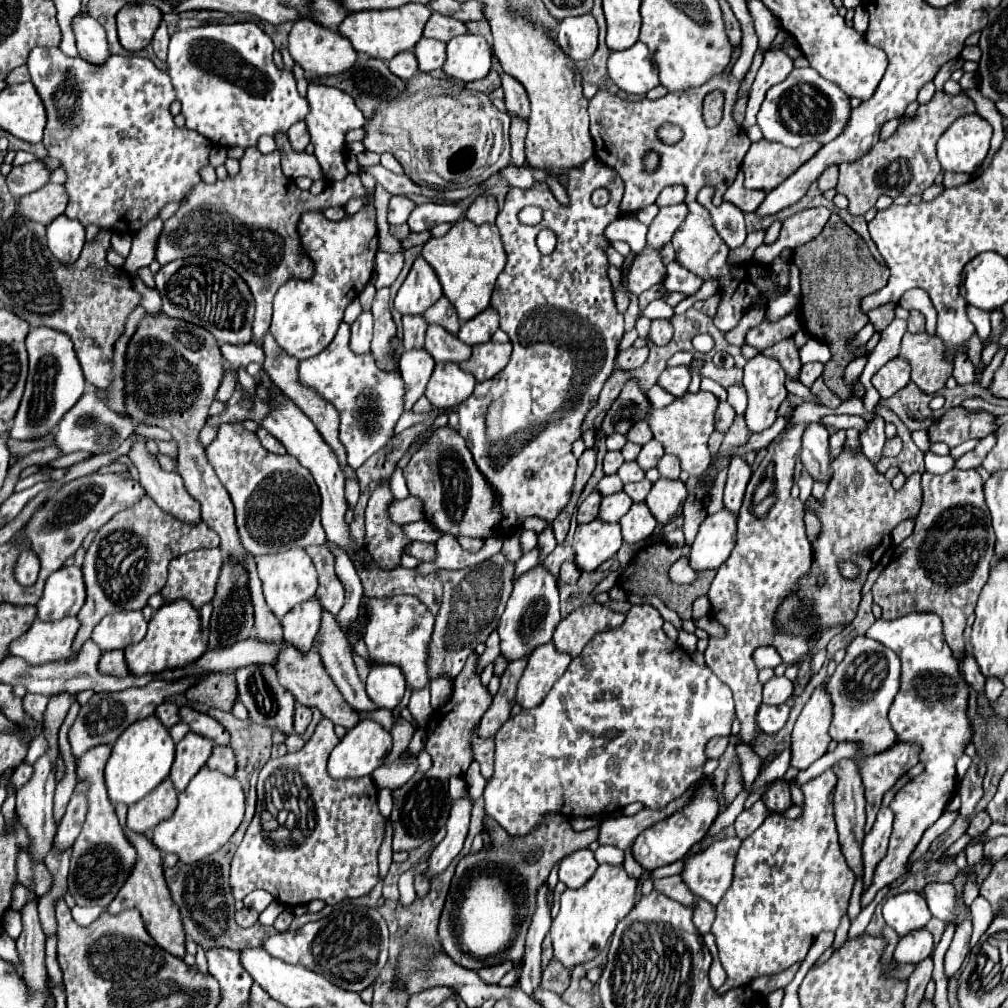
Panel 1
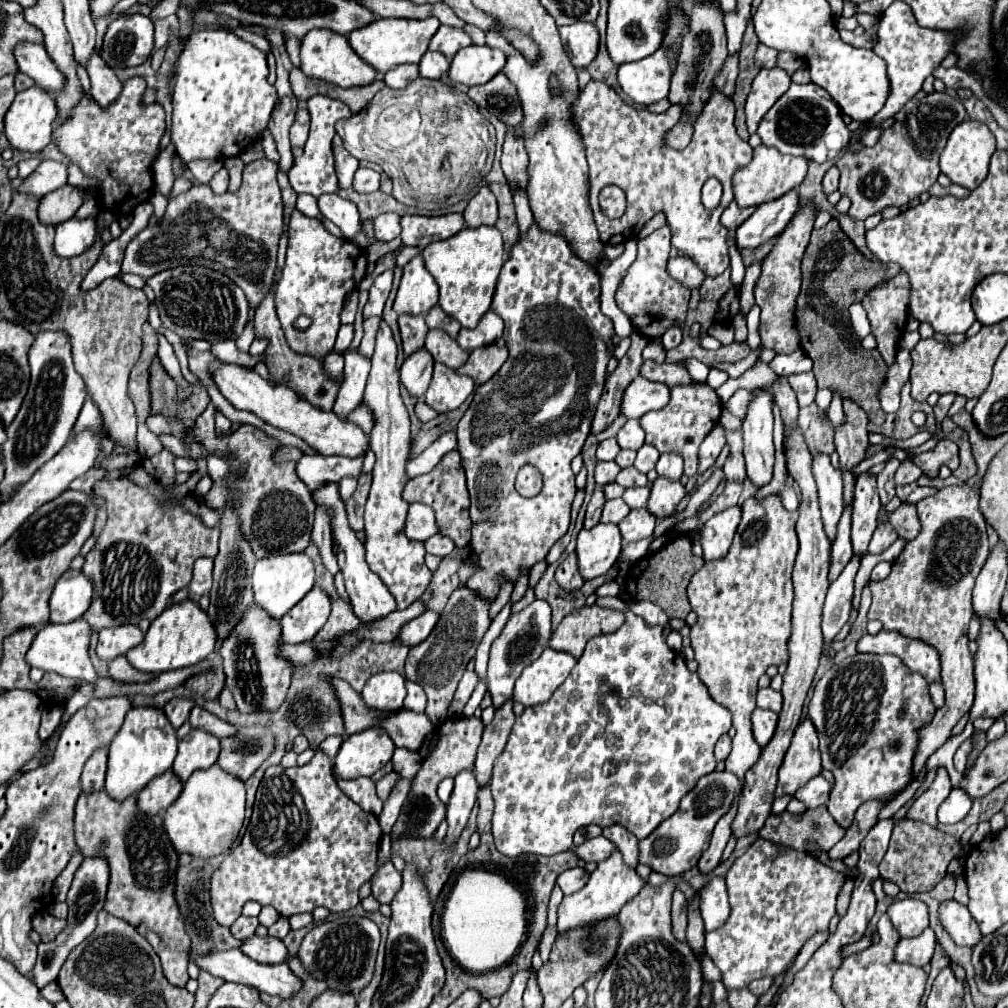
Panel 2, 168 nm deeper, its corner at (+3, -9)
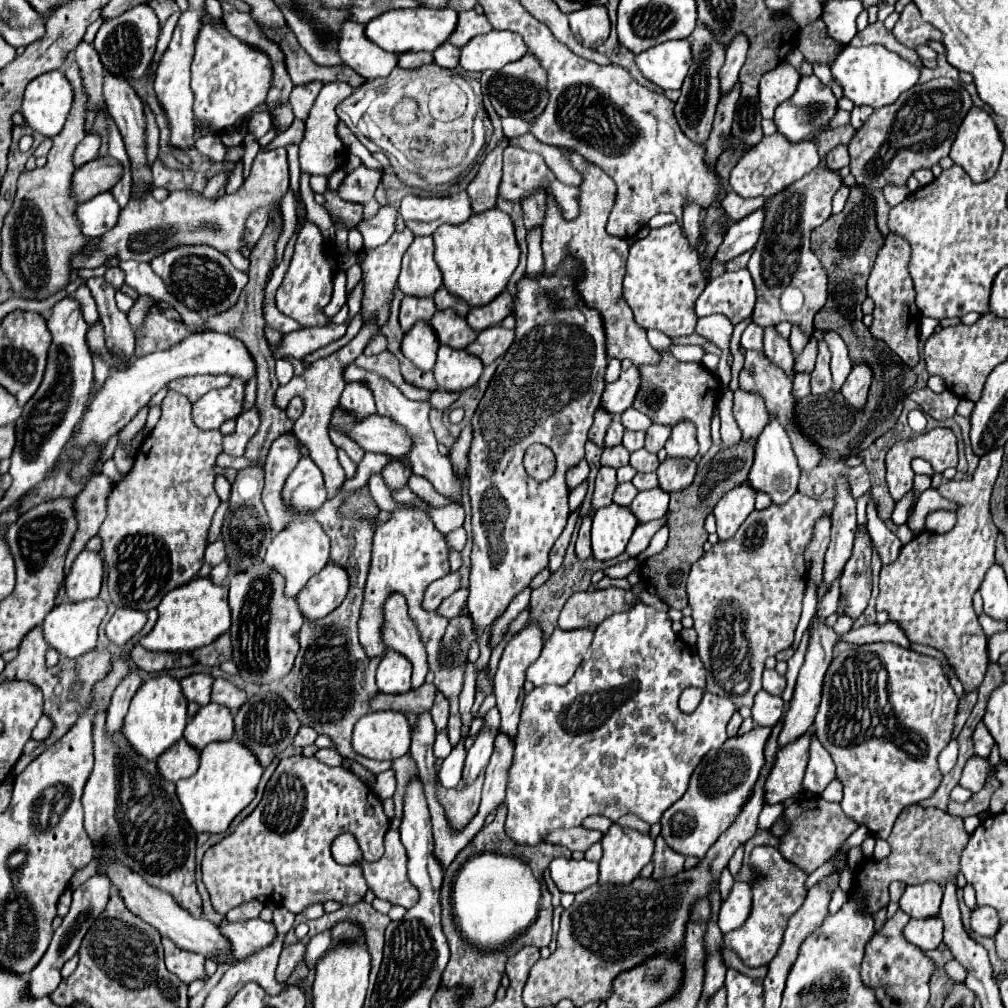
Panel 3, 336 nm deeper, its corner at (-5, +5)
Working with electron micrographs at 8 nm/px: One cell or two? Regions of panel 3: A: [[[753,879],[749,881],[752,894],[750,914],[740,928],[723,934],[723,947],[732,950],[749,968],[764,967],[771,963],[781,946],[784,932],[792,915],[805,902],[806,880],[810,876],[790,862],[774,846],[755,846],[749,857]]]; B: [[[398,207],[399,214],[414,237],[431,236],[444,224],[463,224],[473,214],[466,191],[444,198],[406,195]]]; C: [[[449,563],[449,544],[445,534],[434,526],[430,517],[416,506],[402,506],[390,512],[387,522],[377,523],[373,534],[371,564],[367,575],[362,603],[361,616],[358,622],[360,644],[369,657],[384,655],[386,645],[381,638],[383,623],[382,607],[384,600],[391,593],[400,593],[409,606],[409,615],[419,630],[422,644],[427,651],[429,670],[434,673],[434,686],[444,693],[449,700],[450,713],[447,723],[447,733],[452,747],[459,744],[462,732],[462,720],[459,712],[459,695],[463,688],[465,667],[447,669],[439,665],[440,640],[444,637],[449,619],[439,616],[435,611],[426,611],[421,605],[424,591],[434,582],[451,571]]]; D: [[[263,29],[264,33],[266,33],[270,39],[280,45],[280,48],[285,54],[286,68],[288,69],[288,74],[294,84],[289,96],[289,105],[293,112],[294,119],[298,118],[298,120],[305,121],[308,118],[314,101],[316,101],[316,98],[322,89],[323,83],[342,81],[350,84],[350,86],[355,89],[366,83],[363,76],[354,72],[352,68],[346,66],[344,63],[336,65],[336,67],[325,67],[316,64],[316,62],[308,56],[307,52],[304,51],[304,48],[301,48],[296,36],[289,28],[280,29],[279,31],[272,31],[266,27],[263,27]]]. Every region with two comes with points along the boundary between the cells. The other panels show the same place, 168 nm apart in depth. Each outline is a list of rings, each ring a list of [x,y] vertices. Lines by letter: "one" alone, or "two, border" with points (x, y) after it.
A: one
B: one
C: one
D: two, border (323, 82), (317, 80), (294, 85)

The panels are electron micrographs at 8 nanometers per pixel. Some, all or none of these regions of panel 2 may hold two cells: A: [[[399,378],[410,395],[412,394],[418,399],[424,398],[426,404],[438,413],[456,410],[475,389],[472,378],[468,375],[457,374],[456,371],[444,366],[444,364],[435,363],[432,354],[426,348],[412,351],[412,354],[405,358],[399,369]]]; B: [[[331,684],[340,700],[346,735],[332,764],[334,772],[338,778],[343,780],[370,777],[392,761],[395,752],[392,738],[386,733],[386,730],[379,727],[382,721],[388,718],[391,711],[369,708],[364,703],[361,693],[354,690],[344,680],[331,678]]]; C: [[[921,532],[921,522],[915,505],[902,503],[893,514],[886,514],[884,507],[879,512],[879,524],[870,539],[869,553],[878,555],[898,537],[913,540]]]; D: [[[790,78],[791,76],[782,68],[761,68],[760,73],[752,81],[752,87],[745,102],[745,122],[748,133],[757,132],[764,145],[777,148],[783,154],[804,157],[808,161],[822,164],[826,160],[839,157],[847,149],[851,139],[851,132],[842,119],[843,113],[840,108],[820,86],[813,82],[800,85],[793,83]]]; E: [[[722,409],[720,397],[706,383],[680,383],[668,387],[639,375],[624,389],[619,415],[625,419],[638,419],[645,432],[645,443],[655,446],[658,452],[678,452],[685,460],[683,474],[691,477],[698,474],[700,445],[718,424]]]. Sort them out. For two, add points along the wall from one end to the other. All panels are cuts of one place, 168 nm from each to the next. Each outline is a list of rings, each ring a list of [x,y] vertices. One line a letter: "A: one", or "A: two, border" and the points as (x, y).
A: two, border (435, 363), (432, 366), (431, 379), (423, 393), (423, 397)
B: two, border (378, 725), (362, 730), (346, 736)
C: two, border (879, 521), (887, 520), (899, 536)
D: two, border (791, 81), (785, 92), (764, 114), (757, 126), (757, 131)
E: two, border (670, 387), (667, 402), (662, 407), (644, 413), (638, 419)

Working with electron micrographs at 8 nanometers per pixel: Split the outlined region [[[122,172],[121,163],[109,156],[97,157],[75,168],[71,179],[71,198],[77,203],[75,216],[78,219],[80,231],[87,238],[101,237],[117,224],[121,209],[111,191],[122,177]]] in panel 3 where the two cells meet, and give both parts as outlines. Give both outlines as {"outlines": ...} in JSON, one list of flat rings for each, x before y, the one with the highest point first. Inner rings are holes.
{"outlines":[[[109,156,97,157,75,168,71,179,71,198,77,204,88,202,112,188,122,177,122,166]],[[111,191,102,192,88,202,77,204,75,216,87,238,101,237,117,224,121,209]]]}

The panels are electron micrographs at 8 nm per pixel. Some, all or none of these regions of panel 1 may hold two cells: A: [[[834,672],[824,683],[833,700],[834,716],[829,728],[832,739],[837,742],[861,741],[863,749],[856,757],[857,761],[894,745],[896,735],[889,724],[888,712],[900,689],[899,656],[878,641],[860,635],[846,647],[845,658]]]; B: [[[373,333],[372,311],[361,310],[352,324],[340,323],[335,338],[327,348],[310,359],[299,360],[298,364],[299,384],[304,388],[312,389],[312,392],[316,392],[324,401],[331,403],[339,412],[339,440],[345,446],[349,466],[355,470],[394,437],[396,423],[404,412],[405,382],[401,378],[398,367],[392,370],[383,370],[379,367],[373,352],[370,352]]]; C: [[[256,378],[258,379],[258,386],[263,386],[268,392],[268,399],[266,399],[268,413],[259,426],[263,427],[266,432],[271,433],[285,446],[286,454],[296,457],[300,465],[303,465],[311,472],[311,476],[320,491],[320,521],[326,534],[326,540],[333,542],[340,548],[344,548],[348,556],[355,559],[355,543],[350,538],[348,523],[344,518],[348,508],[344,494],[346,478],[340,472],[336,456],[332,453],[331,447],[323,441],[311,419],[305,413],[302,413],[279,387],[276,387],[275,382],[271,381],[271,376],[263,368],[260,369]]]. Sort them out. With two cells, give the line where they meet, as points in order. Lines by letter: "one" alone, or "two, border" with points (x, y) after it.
A: one
B: two, border (351, 324), (350, 347), (358, 353), (369, 352)
C: one

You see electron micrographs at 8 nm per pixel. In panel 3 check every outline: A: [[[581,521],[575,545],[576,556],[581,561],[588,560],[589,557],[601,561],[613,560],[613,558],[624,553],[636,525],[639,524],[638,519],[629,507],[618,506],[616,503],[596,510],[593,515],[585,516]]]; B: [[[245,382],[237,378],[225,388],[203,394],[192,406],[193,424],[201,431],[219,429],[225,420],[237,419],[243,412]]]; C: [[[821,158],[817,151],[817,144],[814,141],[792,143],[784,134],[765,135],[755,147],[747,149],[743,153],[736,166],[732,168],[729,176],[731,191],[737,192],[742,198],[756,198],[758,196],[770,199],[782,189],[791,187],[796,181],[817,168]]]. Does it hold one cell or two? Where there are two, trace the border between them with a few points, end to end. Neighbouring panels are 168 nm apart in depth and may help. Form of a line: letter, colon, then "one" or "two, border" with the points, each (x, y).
A: two, border (591, 515), (590, 548), (593, 556)
B: one
C: one

